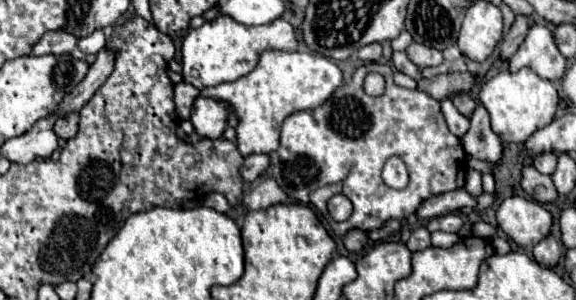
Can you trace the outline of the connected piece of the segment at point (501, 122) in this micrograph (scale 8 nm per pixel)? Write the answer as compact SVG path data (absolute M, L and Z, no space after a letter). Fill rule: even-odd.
M520 69L518 73L502 71L496 77L484 81L480 89L480 101L488 109L494 133L506 143L524 143L536 129L546 127L558 107L558 91L546 79L540 79L530 69Z

